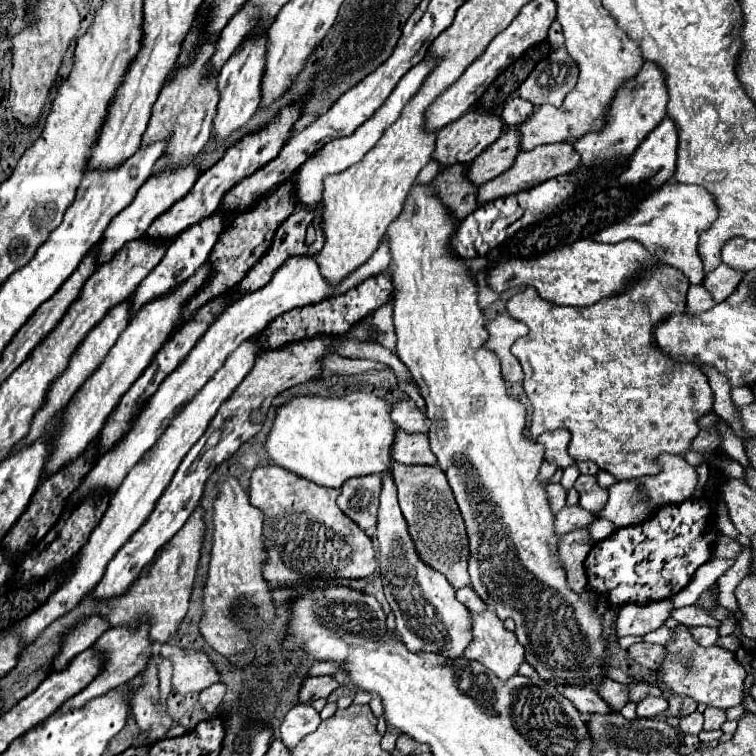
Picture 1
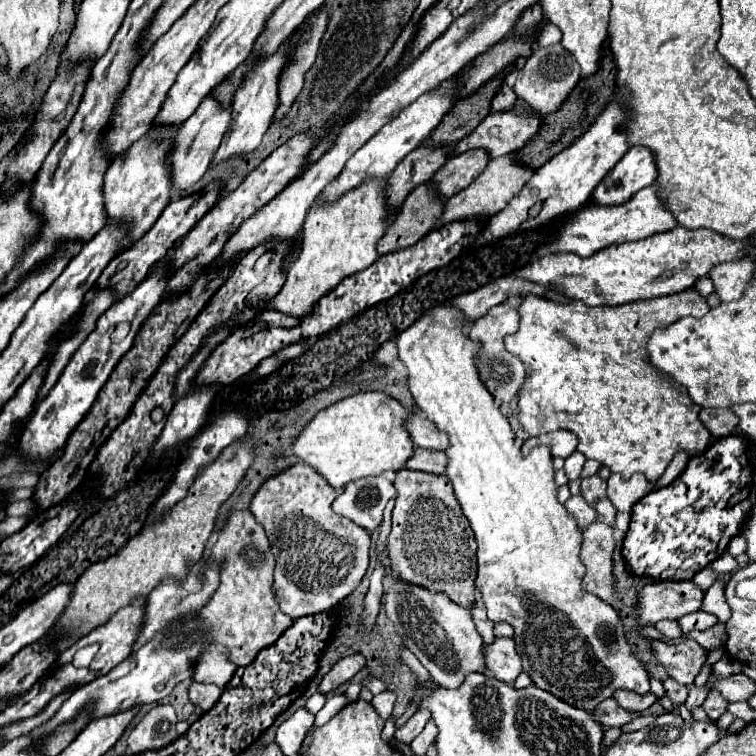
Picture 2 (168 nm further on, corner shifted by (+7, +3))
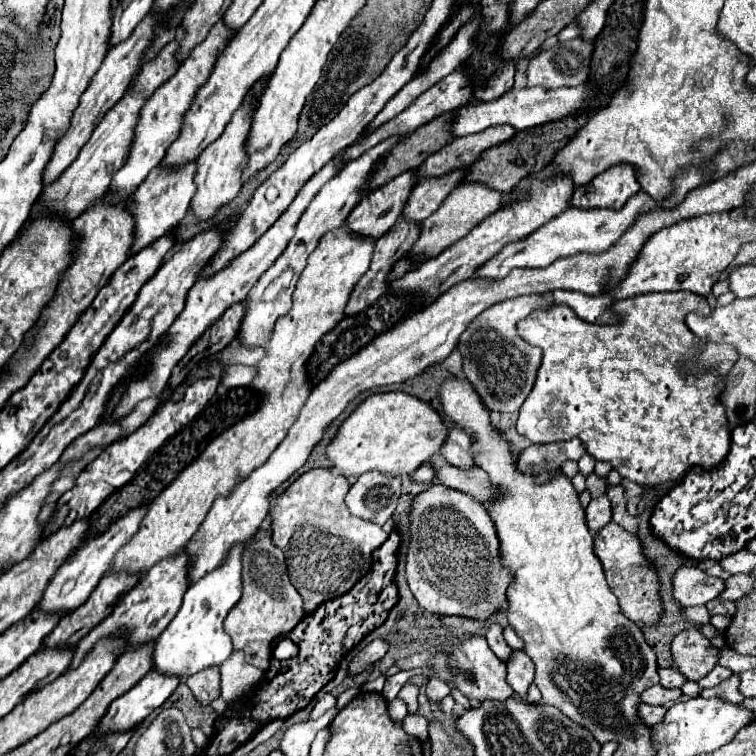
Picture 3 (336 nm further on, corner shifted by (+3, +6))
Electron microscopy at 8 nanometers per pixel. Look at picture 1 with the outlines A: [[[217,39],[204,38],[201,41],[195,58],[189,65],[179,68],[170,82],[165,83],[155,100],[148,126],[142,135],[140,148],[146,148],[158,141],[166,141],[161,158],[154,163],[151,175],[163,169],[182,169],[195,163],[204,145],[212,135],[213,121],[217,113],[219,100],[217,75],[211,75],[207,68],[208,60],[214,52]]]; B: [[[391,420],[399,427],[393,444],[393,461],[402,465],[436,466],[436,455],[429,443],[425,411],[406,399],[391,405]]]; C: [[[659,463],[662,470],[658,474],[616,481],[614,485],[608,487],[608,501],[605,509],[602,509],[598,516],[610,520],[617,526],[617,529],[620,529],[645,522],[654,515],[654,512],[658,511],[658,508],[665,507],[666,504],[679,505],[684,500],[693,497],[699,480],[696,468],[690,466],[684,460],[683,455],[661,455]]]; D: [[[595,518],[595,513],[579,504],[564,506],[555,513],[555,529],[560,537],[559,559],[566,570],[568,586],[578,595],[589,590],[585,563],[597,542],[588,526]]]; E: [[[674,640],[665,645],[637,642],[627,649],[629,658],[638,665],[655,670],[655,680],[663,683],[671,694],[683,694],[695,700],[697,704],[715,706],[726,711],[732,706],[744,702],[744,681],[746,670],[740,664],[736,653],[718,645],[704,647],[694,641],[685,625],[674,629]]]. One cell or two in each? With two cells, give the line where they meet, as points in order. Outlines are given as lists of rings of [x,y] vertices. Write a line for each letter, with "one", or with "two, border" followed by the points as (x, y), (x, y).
A: one
B: two, border (399, 429), (409, 434), (417, 432), (426, 434)
C: one
D: two, border (587, 527), (573, 529), (560, 537)
E: two, border (665, 645), (668, 653), (660, 669), (656, 672)

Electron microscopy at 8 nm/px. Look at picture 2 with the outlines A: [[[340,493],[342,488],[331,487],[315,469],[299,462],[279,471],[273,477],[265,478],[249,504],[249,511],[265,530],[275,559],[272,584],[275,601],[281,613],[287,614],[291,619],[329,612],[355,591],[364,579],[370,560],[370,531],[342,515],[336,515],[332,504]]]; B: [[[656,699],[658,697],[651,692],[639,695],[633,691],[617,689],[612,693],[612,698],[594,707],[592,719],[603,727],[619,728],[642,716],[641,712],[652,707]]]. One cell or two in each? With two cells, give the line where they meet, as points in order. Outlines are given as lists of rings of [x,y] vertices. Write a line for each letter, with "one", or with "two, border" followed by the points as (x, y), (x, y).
A: one
B: two, border (611, 698), (623, 708), (640, 712)

